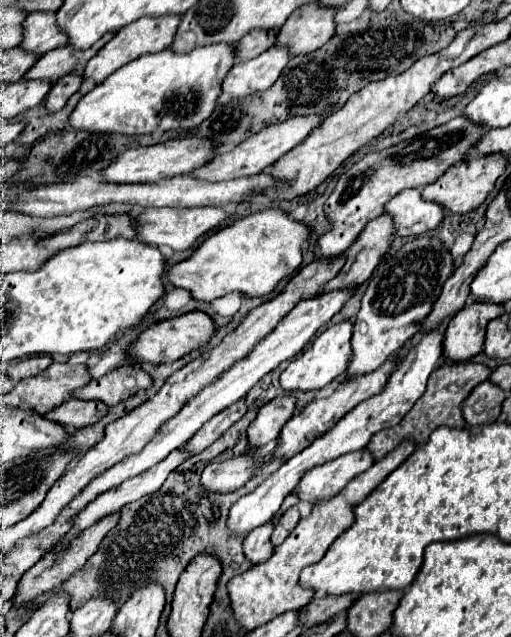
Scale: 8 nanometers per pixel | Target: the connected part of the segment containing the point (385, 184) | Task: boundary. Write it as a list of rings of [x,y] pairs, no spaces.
[[[458,116],[396,146],[366,154],[338,178],[336,188],[324,202],[324,216],[330,220],[330,228],[318,238],[320,252],[316,256],[322,260],[334,260],[342,256],[358,238],[360,230],[370,220],[382,214],[382,208],[388,200],[392,200],[406,188],[424,188],[436,182],[436,178],[444,174],[444,170],[464,158],[464,150],[468,150],[468,146],[472,146],[472,142],[476,142],[482,132],[484,130],[472,130],[472,126],[468,126],[468,122]]]

